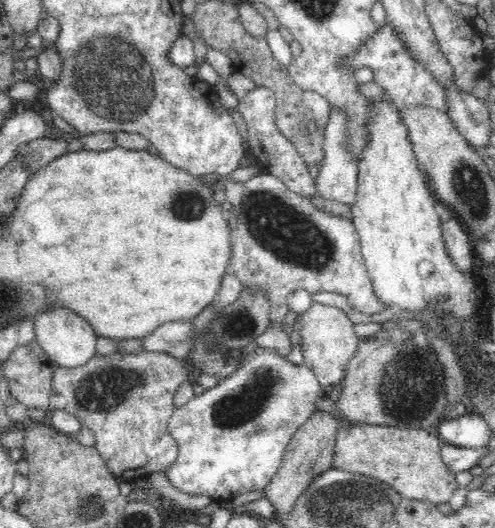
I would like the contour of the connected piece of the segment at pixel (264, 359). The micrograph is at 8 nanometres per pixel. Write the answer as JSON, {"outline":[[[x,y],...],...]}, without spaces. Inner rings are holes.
{"outline":[[[257,347],[255,350],[255,358],[247,363],[241,363],[241,366],[237,368],[236,372],[229,375],[226,379],[211,390],[204,391],[203,394],[195,396],[186,403],[185,406],[177,407],[173,410],[173,414],[170,414],[168,428],[174,442],[177,443],[178,455],[175,458],[175,462],[169,466],[168,470],[165,470],[167,478],[171,484],[177,489],[187,495],[203,495],[209,497],[213,503],[217,501],[230,501],[240,494],[252,492],[252,490],[259,490],[265,488],[268,482],[273,478],[273,475],[277,472],[282,461],[282,456],[285,453],[287,444],[291,442],[293,434],[305,424],[305,418],[310,414],[315,414],[317,409],[315,402],[323,396],[327,396],[328,390],[317,381],[317,377],[313,375],[313,371],[309,370],[309,367],[305,364],[297,366],[288,362],[285,357],[281,357],[278,354],[273,353],[270,349]]]}

